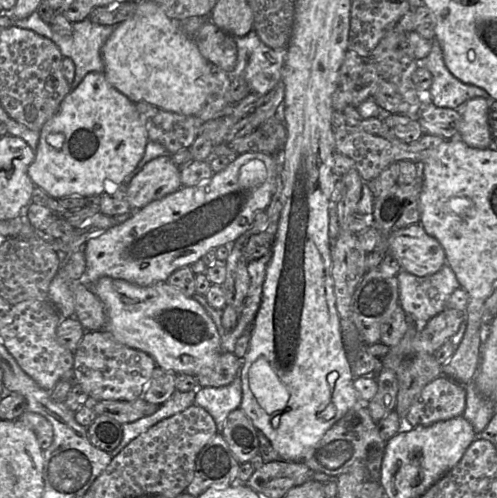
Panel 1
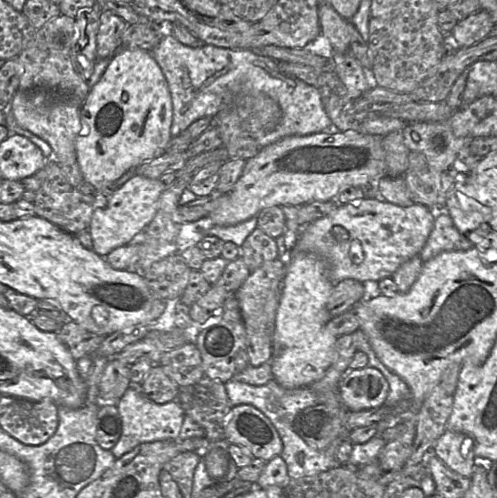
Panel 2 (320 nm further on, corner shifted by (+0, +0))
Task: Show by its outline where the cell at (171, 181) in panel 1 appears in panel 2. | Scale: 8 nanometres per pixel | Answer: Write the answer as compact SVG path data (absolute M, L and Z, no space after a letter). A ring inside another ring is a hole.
M134 175L122 187L114 193L107 201L106 206L97 208L92 216L90 227L88 229L93 240L93 251L106 258L106 256L115 248L131 243L144 229L150 224L156 215L160 197L164 187L159 179L152 179L142 175Z

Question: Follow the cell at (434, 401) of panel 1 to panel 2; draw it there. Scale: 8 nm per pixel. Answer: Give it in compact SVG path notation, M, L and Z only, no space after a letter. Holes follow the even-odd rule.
M446 430L433 445L437 457L452 471L471 478L474 465L474 441L467 434Z

